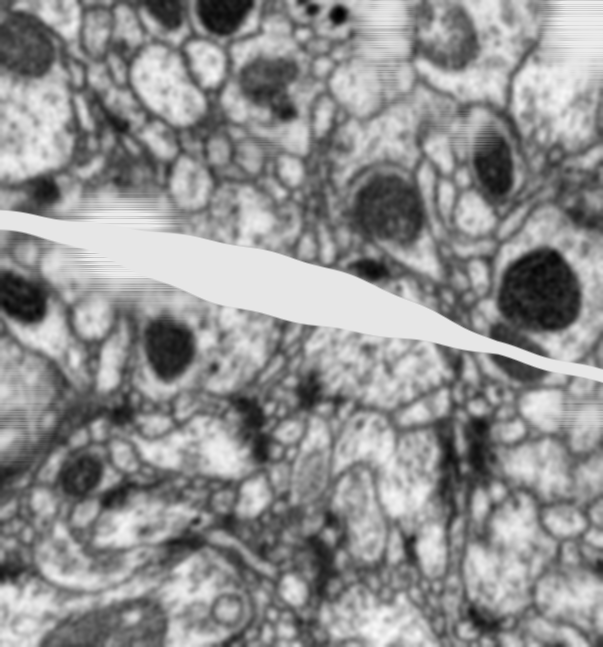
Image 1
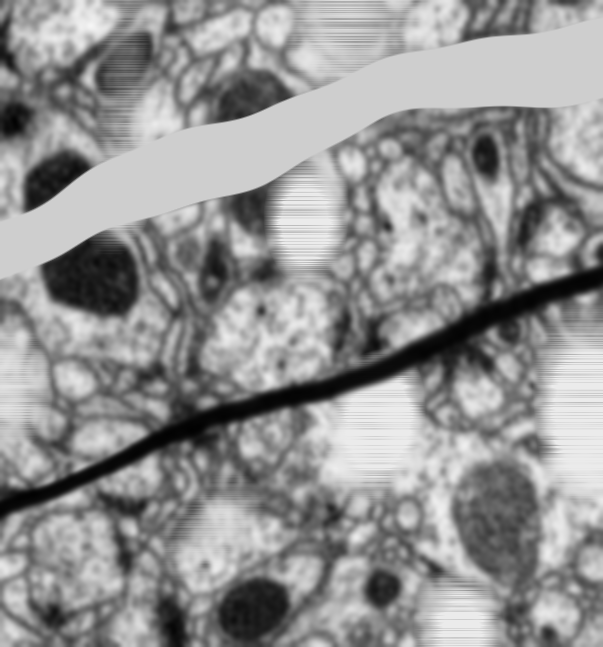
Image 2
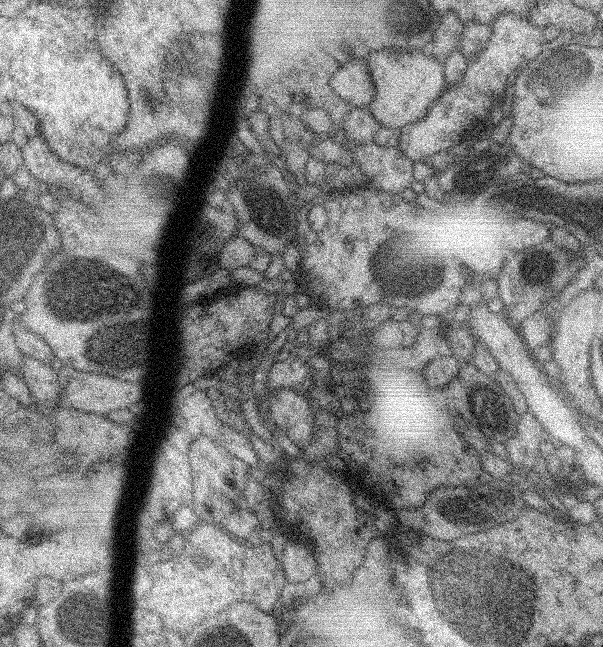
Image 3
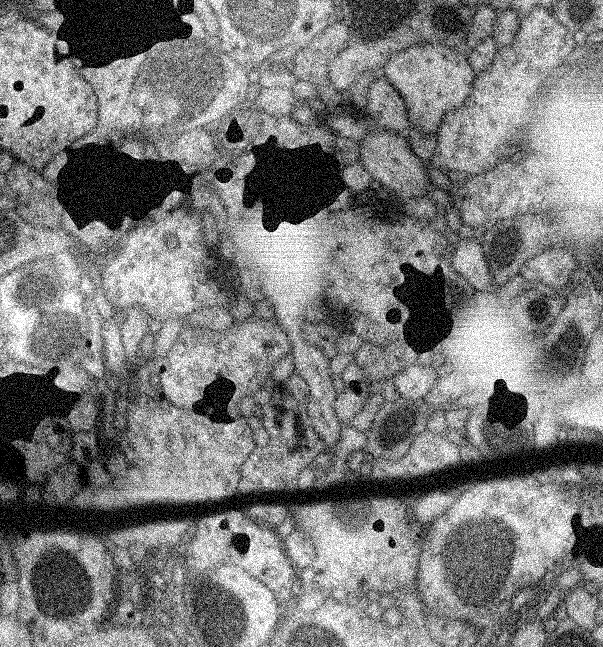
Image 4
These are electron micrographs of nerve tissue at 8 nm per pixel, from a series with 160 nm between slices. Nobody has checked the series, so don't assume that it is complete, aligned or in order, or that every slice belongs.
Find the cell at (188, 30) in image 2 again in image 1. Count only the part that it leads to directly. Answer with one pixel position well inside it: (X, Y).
(439, 147)

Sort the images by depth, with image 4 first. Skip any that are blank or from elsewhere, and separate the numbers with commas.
4, 3, 1, 2

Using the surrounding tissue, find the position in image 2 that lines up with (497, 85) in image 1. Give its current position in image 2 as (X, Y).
(120, 11)

